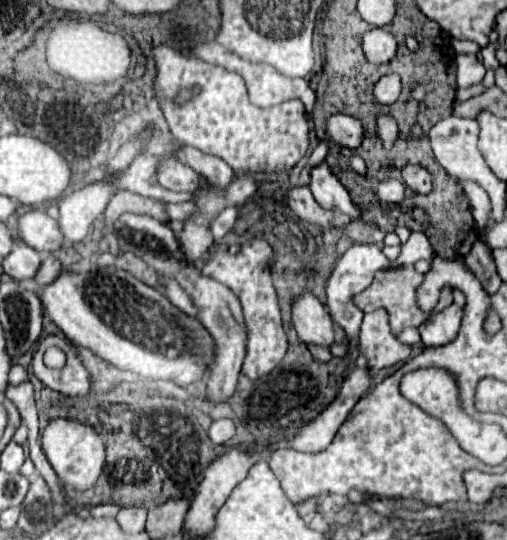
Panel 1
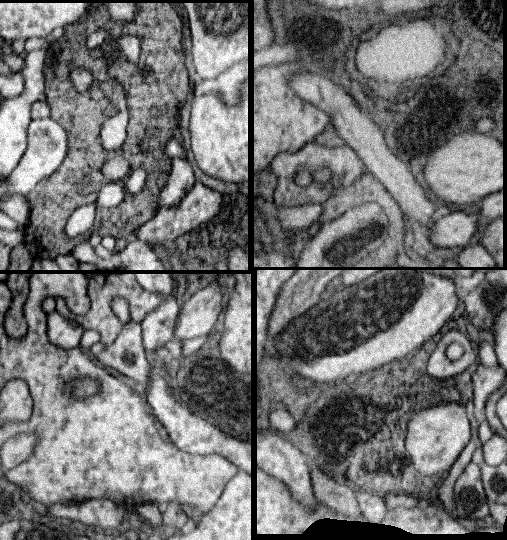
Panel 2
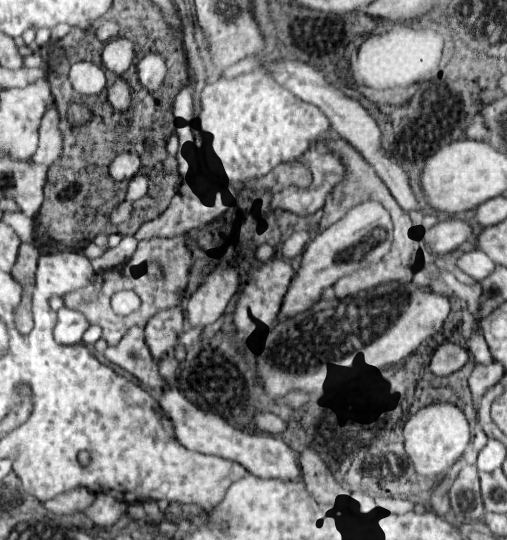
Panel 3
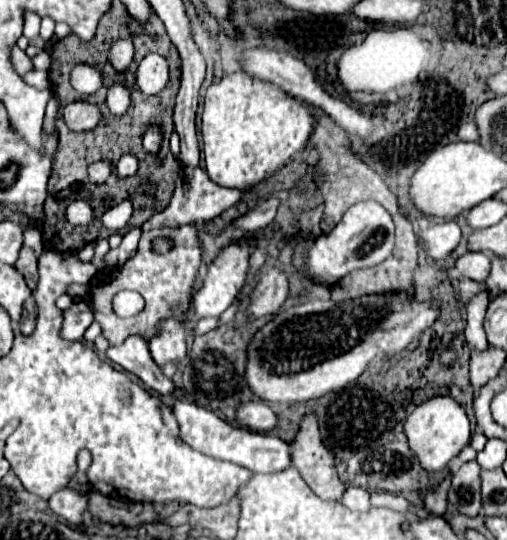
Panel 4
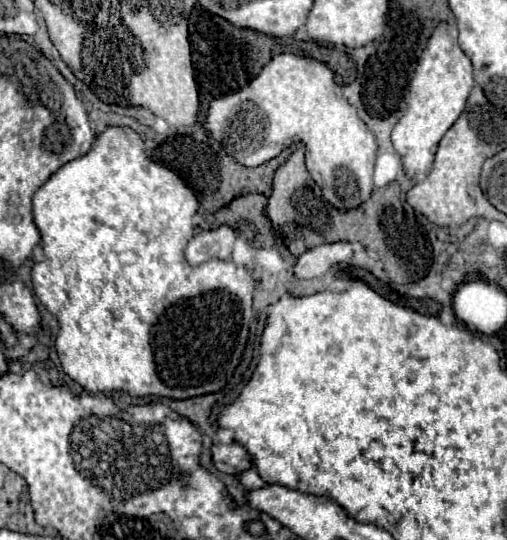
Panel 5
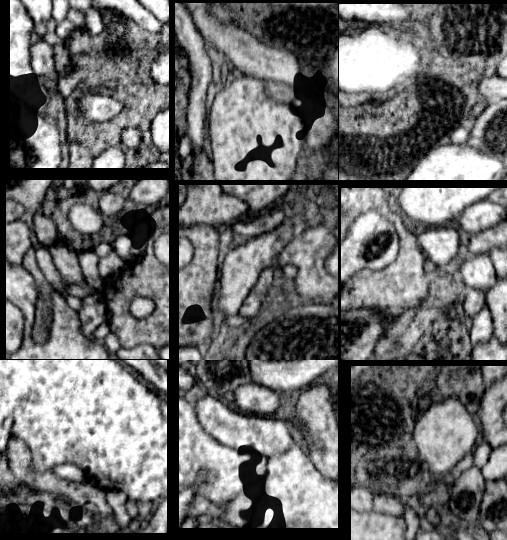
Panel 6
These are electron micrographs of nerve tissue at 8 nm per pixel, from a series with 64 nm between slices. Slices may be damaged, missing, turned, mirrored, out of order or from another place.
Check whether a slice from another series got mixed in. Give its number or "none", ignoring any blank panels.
5

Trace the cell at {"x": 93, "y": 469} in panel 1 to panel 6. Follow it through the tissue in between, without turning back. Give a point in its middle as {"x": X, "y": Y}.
{"x": 445, "y": 435}

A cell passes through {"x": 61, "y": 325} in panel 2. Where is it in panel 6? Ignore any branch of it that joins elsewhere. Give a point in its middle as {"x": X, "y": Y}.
{"x": 94, "y": 312}

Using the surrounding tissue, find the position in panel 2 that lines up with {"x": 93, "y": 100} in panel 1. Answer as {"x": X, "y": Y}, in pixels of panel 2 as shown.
{"x": 409, "y": 96}

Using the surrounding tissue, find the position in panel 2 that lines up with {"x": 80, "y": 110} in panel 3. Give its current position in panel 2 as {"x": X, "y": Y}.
{"x": 74, "y": 113}

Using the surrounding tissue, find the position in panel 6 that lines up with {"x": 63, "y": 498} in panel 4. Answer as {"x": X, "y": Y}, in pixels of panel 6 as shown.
{"x": 56, "y": 491}

